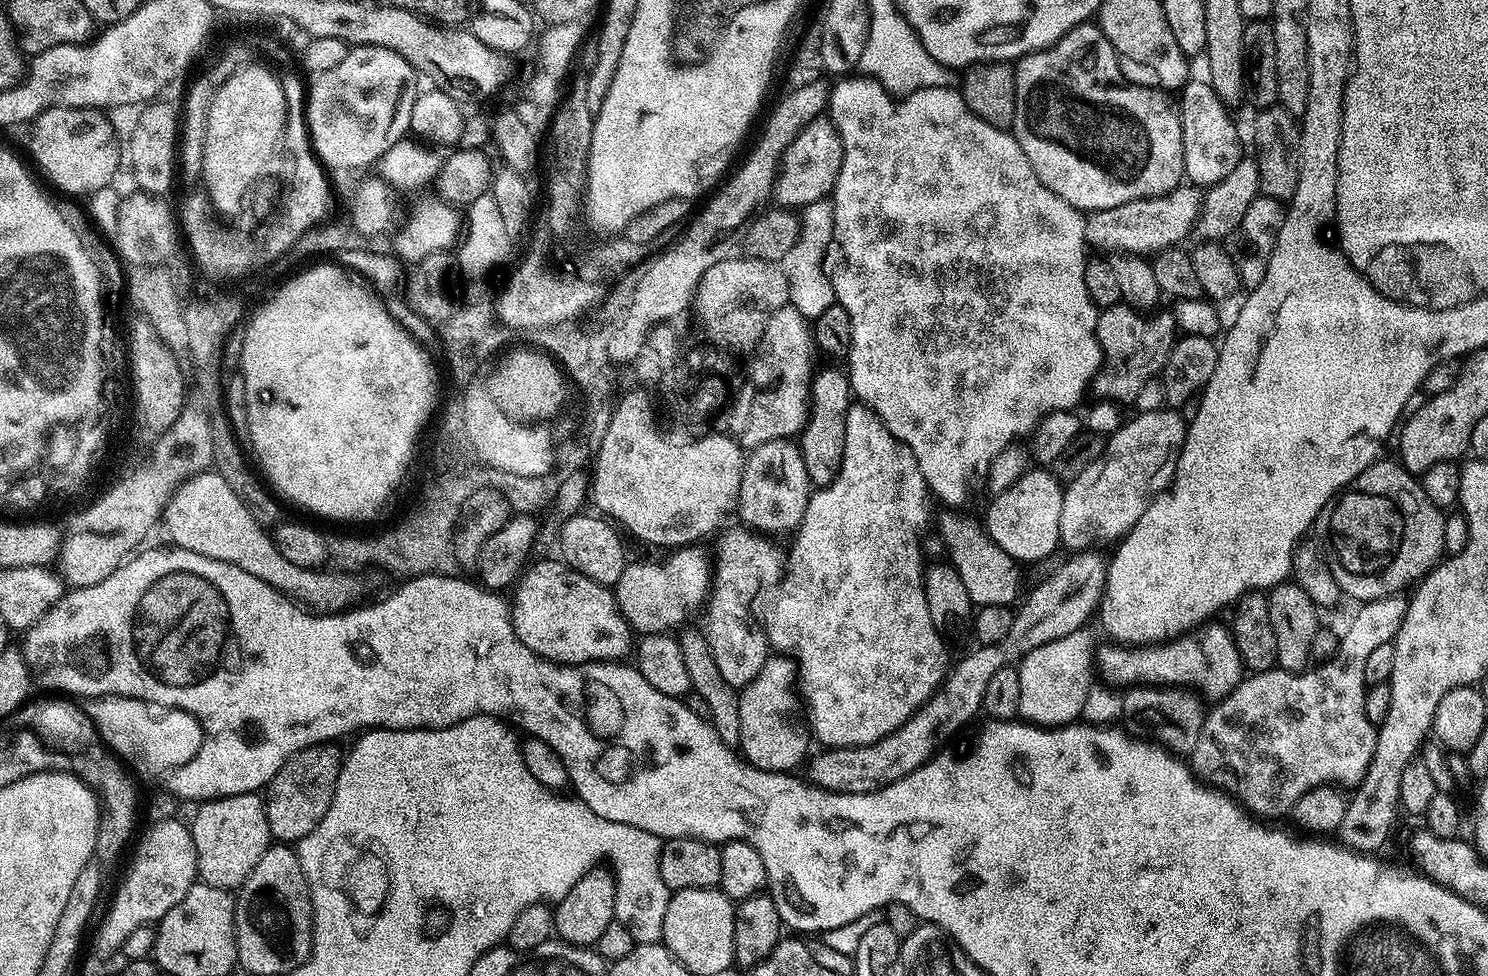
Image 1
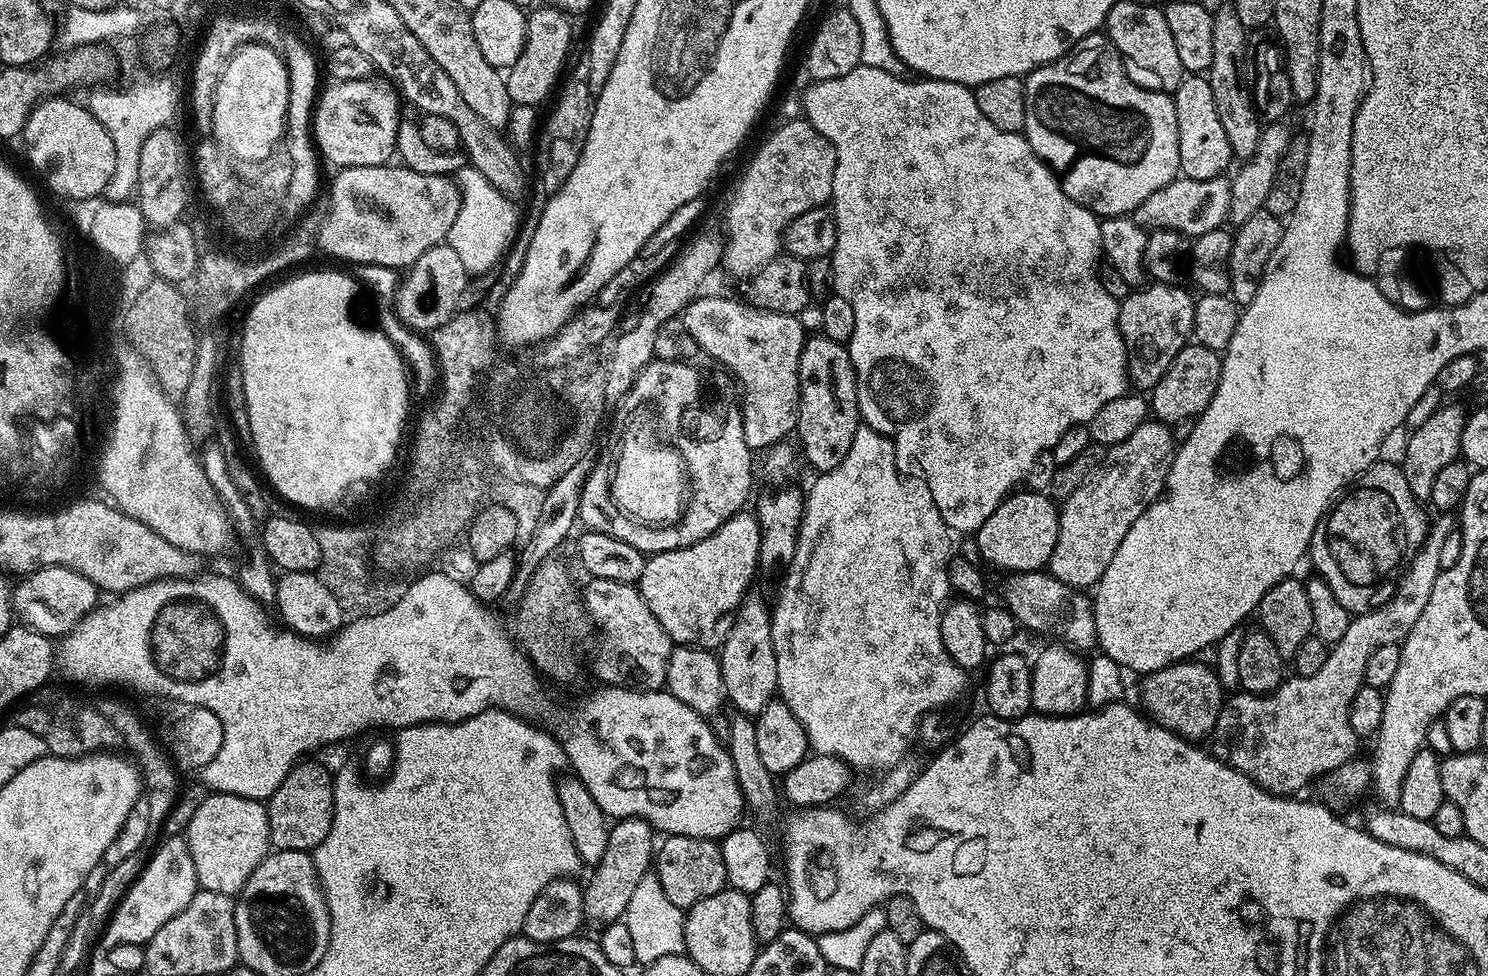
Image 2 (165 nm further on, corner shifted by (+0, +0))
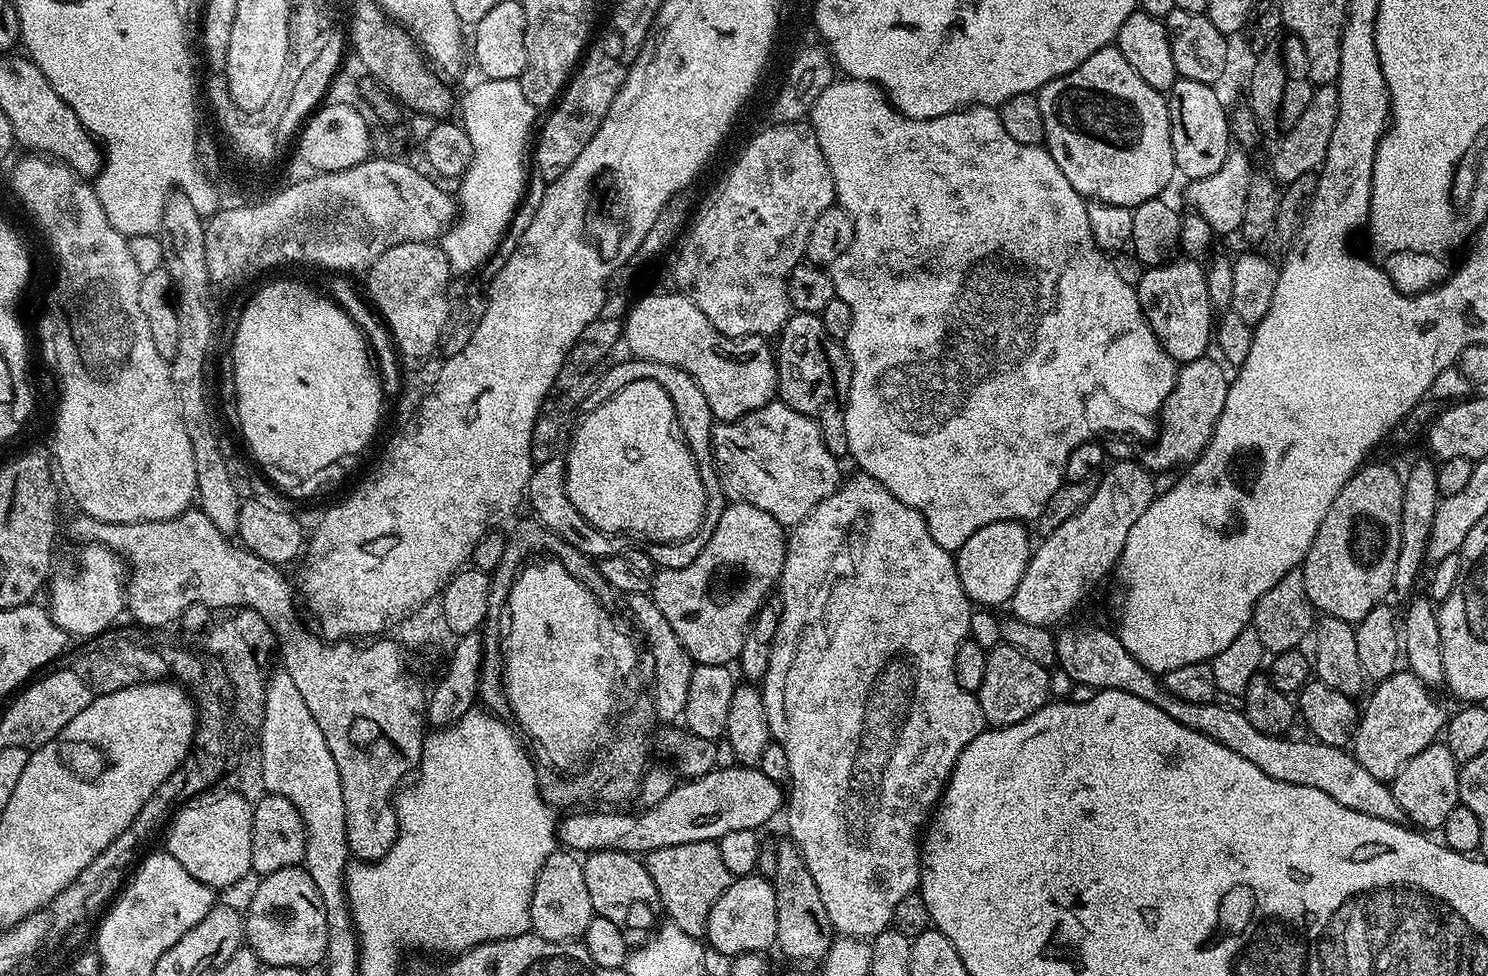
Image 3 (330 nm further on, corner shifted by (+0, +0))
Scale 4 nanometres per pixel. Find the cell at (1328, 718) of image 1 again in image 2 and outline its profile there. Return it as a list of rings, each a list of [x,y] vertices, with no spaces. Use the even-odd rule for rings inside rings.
[[[1440,514],[1431,521],[1430,531],[1424,540],[1424,544],[1416,552],[1404,575],[1400,577],[1396,585],[1396,593],[1379,608],[1371,612],[1356,614],[1349,619],[1346,626],[1346,634],[1340,641],[1331,645],[1328,649],[1326,666],[1318,670],[1318,674],[1309,676],[1293,675],[1285,679],[1272,692],[1264,696],[1255,696],[1243,690],[1237,691],[1237,696],[1229,695],[1225,699],[1224,707],[1220,709],[1216,719],[1216,729],[1210,737],[1210,751],[1217,760],[1223,764],[1229,764],[1234,770],[1246,774],[1259,788],[1267,792],[1273,792],[1275,796],[1295,797],[1311,780],[1319,781],[1327,777],[1338,766],[1353,759],[1357,755],[1356,744],[1358,737],[1350,726],[1350,706],[1352,699],[1358,694],[1360,688],[1365,687],[1364,675],[1366,674],[1366,658],[1378,650],[1378,646],[1390,646],[1400,644],[1414,630],[1414,622],[1418,622],[1422,610],[1426,610],[1426,601],[1430,593],[1434,591],[1434,582],[1441,574],[1440,559],[1442,558],[1442,546],[1446,538],[1450,538],[1452,532],[1457,531],[1458,520],[1452,514]]]

